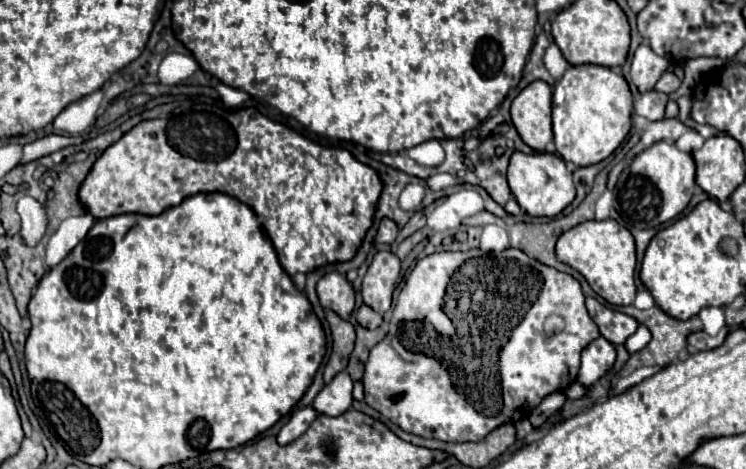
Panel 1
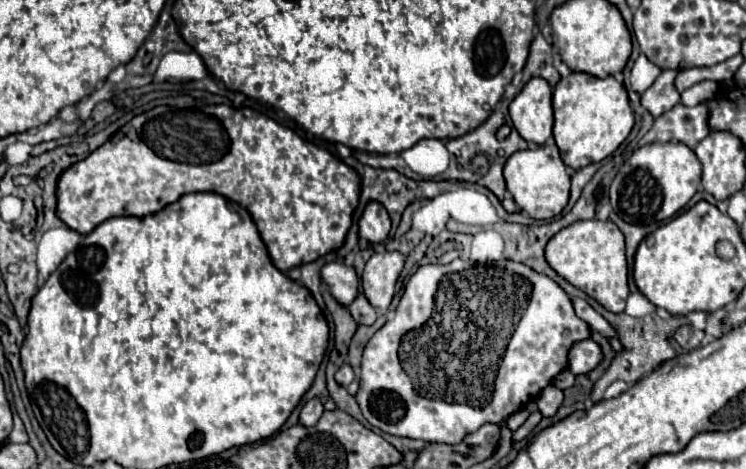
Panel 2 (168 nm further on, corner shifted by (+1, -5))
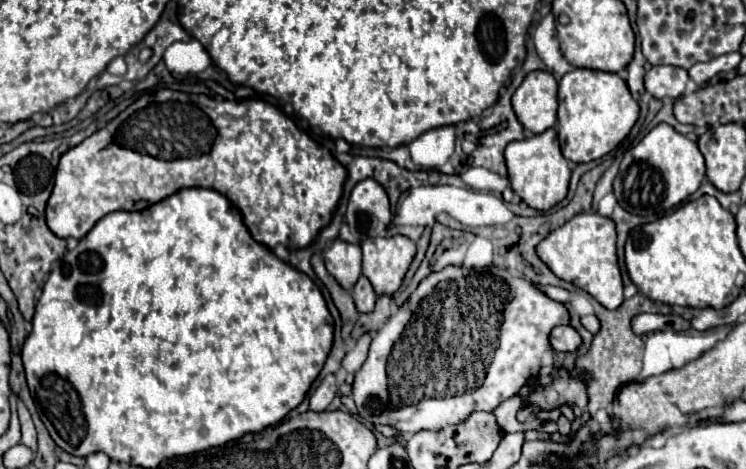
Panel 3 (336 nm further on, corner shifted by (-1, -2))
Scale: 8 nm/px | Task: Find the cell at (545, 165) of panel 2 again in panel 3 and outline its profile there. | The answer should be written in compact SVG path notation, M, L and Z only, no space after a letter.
M548 128L546 132L536 134L532 138L510 142L506 146L504 156L506 156L510 186L528 206L536 210L550 210L560 200L564 200L568 192L570 166L568 166L568 160L560 152L558 134L554 128Z

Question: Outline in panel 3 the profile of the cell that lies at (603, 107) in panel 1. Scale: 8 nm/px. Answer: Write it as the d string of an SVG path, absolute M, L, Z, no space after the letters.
M574 68L566 76L562 76L558 104L560 108L556 132L562 146L562 154L576 164L602 158L612 148L616 148L632 130L640 110L626 82L618 74L590 68Z

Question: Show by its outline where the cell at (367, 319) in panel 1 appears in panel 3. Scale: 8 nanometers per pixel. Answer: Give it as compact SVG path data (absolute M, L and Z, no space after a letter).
M360 276L358 282L352 288L352 298L356 302L358 312L372 312L374 310L374 302L376 302L376 292L370 284L370 280L366 276Z

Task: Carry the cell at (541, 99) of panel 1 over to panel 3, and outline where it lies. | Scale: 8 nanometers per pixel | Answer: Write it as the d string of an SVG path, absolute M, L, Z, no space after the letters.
M530 72L512 96L512 106L522 126L540 134L556 124L558 82L550 72Z

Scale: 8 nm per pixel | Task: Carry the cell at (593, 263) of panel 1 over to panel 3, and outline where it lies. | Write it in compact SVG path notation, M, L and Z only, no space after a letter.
M596 212L576 214L564 226L550 232L536 246L536 254L558 278L582 288L584 292L600 300L604 308L616 310L624 302L622 276L616 256L616 226L610 218L604 218Z

